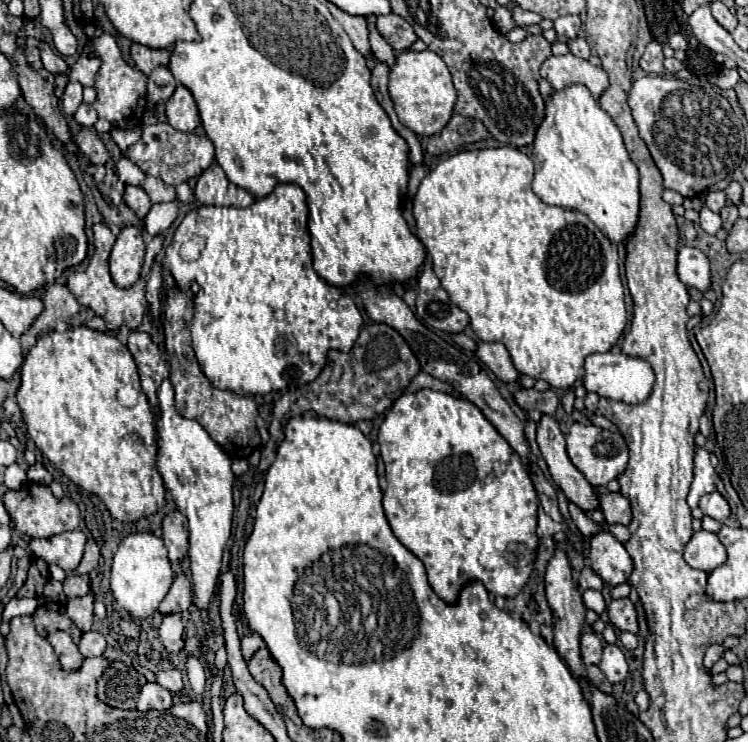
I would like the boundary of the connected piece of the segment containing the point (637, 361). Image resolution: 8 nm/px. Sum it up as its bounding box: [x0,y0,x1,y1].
[583,351,655,405]

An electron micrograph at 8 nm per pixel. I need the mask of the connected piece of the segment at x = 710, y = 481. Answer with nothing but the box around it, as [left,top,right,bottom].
[687,447,715,509]

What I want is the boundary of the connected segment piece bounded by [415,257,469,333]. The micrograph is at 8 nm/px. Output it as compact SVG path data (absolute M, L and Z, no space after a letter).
M429 257L426 258L421 267L421 273L419 273L415 315L425 325L447 331L447 333L459 333L469 323L467 313L449 301L447 291L441 287L439 279L435 277L431 269Z

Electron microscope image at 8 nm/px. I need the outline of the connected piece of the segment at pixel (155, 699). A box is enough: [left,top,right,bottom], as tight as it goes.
[137,683,173,711]

